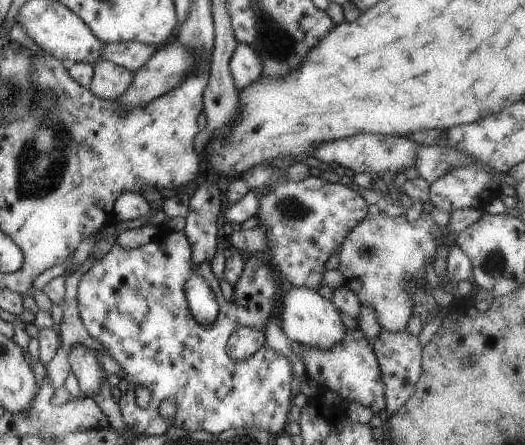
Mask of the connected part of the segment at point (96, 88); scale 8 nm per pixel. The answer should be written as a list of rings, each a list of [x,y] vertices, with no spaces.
[[[99,60],[94,64],[94,77],[87,87],[97,98],[117,100],[131,84],[133,73],[115,65],[115,63]]]

